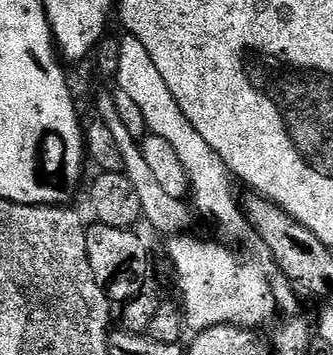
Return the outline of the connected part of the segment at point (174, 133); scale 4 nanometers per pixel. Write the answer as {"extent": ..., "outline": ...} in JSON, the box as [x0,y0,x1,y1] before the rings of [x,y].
{"extent":[116,34,243,223],"outline":[[[128,34],[122,35],[122,37],[120,37],[118,46],[116,87],[121,88],[123,94],[128,94],[135,102],[135,106],[139,106],[139,110],[143,110],[146,129],[152,135],[167,138],[167,142],[171,142],[175,154],[179,154],[179,162],[183,162],[183,170],[187,170],[189,175],[192,207],[198,213],[201,211],[205,216],[218,216],[223,223],[231,223],[233,216],[240,217],[243,212],[239,196],[237,200],[236,194],[233,193],[234,177],[219,158],[219,154],[215,154],[215,150],[211,146],[207,146],[207,142],[203,142],[203,138],[195,130],[195,126],[191,126],[191,122],[187,122],[183,110],[179,110],[175,98],[171,98],[171,90],[167,90],[167,82],[163,82],[155,62],[151,62],[151,54],[147,54],[143,42],[139,42],[139,38]]]}

